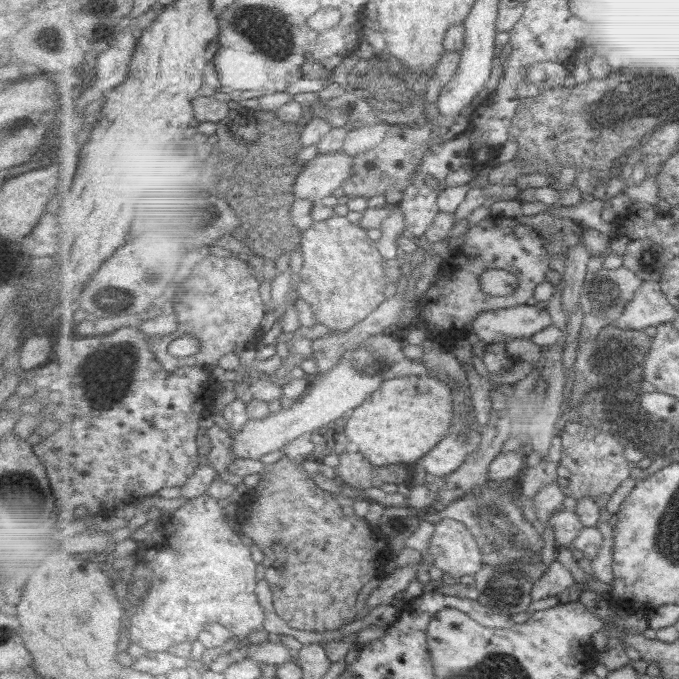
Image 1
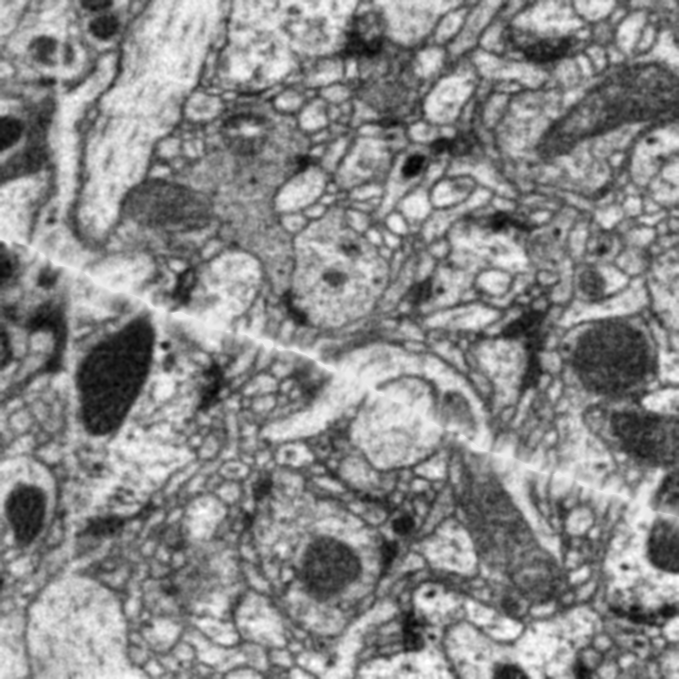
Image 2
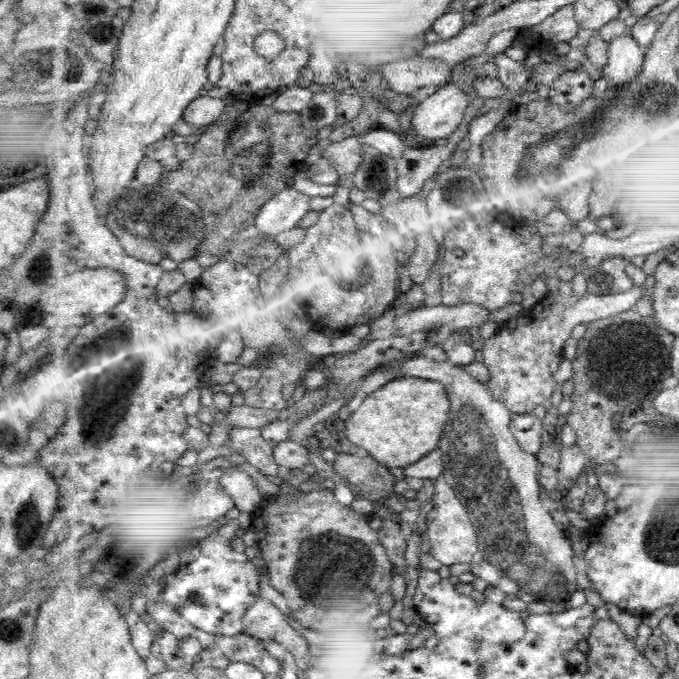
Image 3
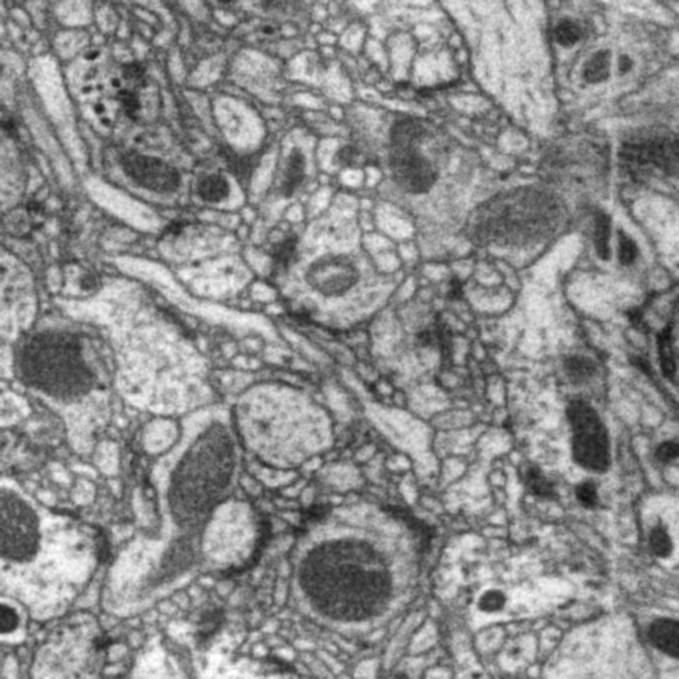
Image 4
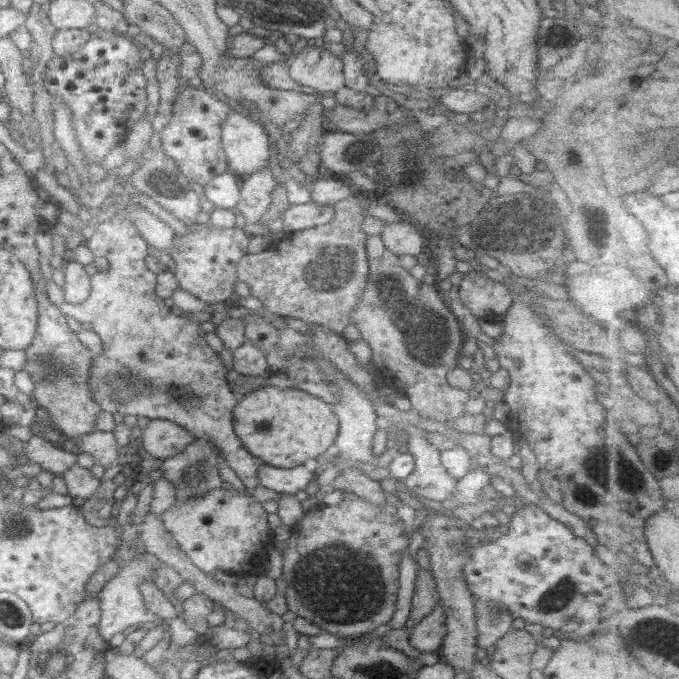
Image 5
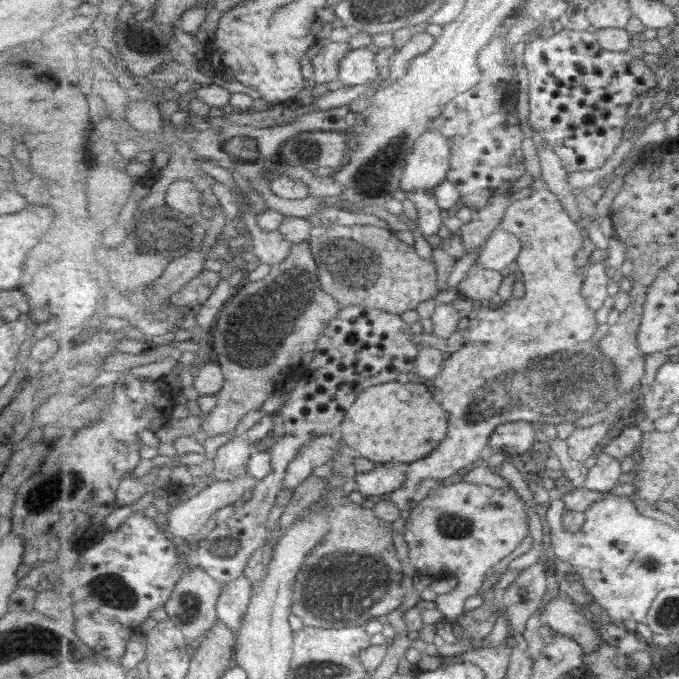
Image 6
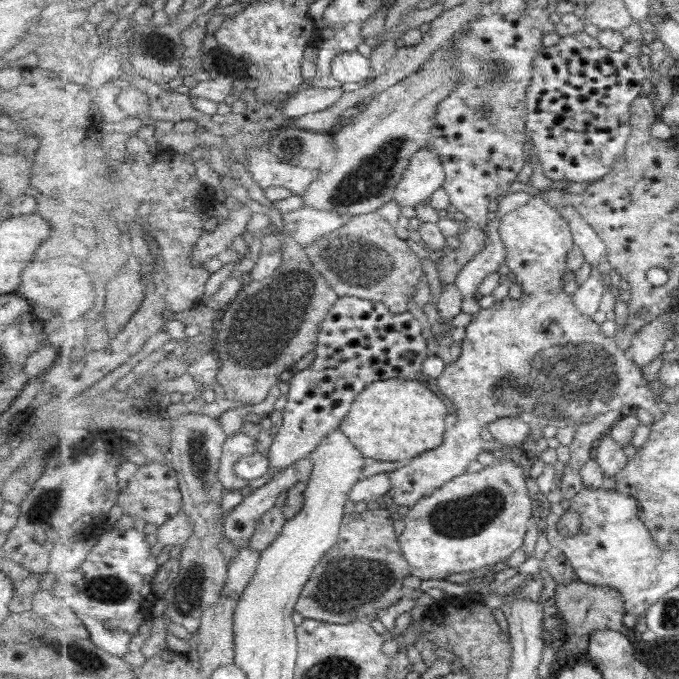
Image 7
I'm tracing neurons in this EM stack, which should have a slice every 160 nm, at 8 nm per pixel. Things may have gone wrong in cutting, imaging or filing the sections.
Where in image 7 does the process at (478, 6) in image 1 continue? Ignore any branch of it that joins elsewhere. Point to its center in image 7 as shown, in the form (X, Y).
(425, 176)

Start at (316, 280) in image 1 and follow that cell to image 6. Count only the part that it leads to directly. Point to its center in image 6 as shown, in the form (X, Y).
(359, 265)

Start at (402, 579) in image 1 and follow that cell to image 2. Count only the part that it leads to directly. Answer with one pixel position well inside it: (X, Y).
(339, 666)

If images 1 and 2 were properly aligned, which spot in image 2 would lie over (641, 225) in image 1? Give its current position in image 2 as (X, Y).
(635, 223)

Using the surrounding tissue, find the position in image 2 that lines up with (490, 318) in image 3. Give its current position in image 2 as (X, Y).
(477, 319)

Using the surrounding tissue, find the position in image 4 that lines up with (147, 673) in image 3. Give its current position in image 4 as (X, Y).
(538, 676)

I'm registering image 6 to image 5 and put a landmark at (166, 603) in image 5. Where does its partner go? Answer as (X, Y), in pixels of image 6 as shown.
(512, 603)

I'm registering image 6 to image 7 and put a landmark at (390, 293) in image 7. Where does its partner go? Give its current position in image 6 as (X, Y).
(390, 293)

